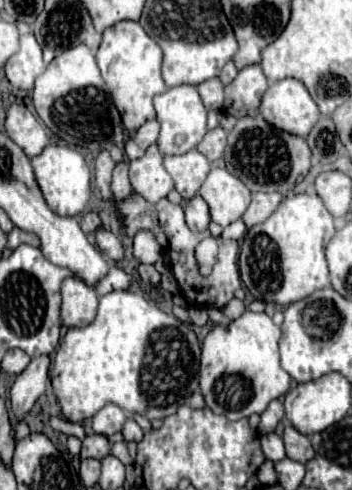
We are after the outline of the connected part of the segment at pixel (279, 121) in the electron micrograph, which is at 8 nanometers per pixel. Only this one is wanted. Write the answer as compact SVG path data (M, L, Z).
M289 77L283 81L269 83L267 79L267 93L261 101L261 115L265 121L269 121L273 127L293 133L299 137L307 137L309 129L321 119L329 117L333 121L333 114L323 115L317 109L317 103L301 85L301 81Z

